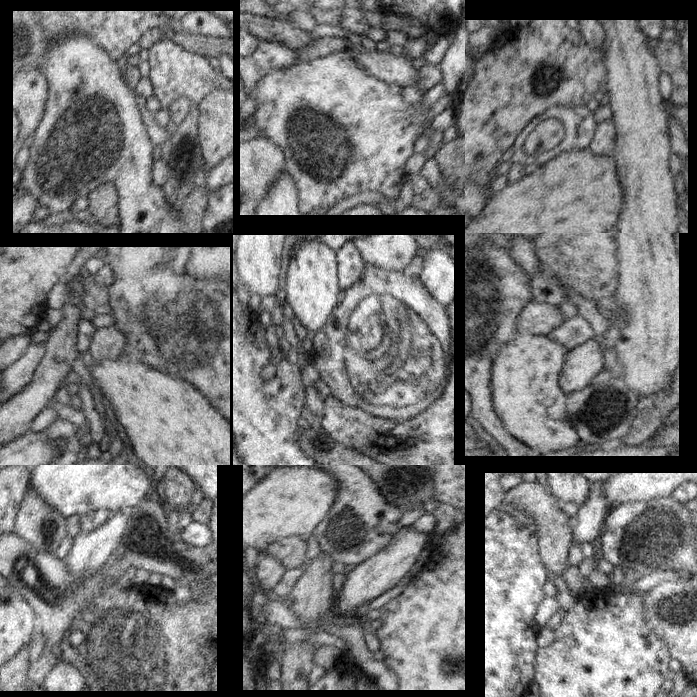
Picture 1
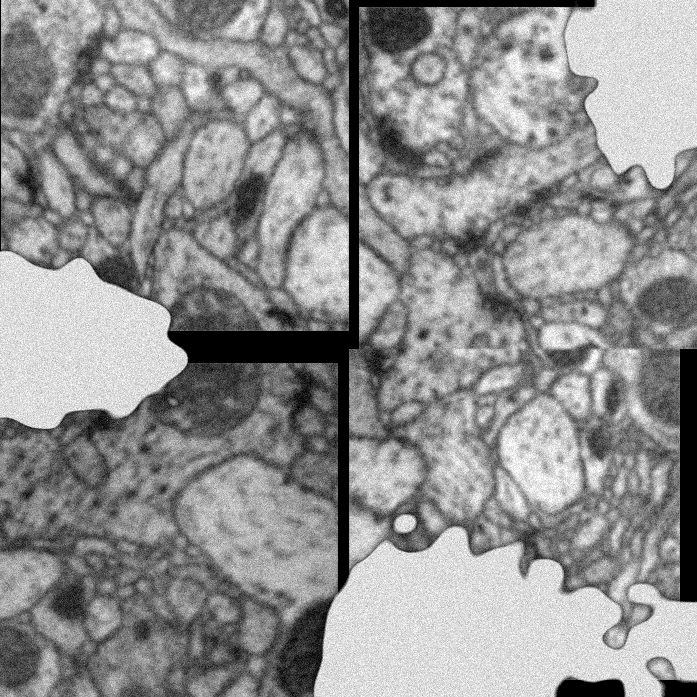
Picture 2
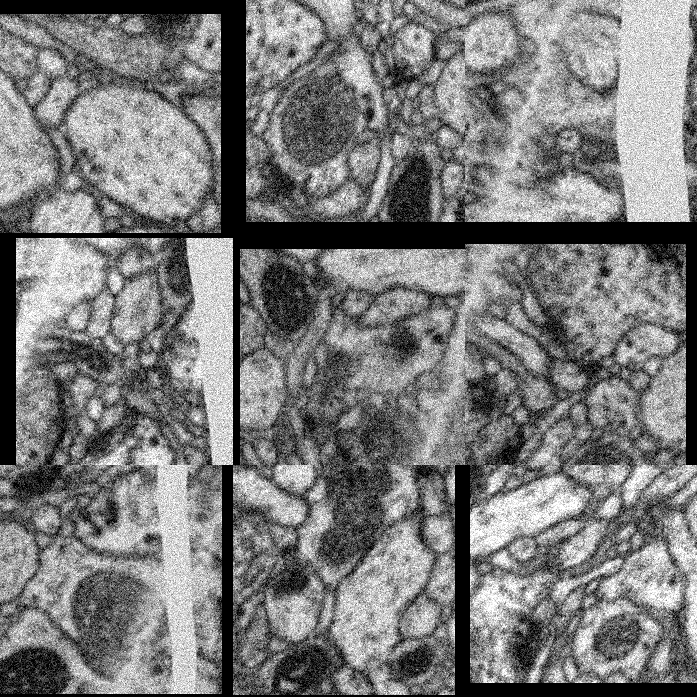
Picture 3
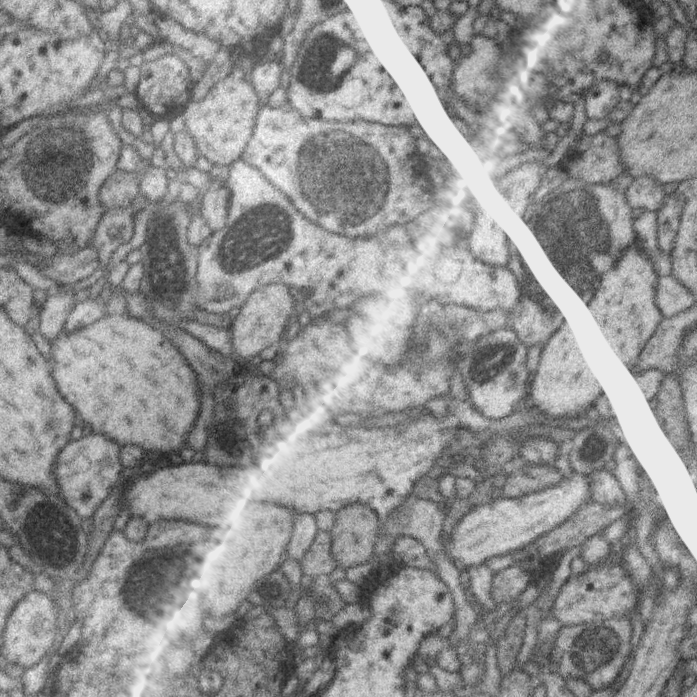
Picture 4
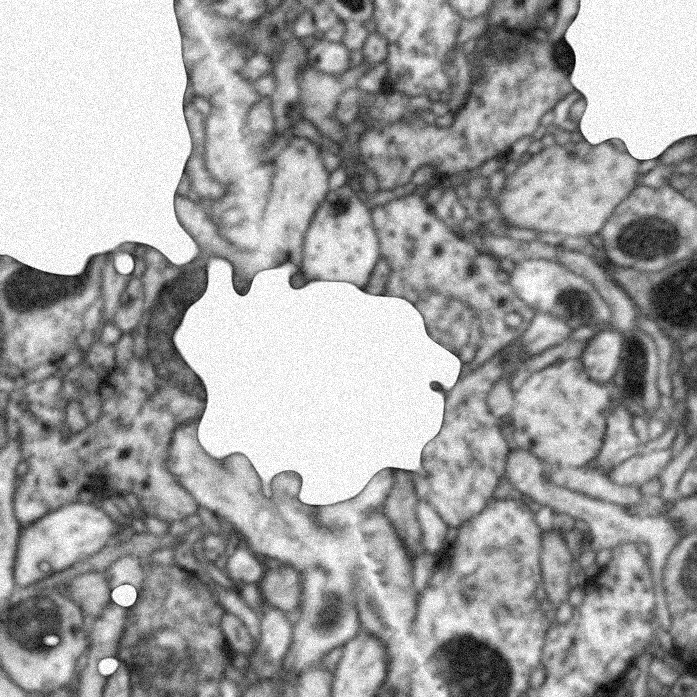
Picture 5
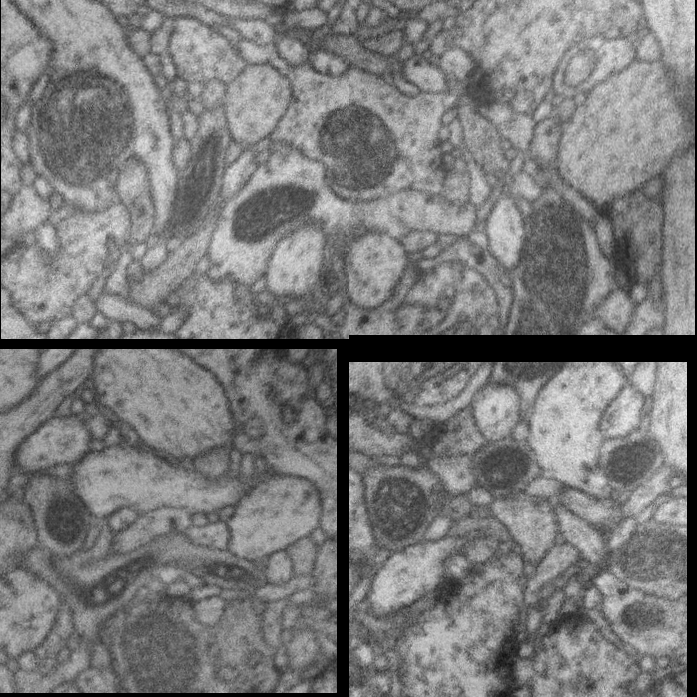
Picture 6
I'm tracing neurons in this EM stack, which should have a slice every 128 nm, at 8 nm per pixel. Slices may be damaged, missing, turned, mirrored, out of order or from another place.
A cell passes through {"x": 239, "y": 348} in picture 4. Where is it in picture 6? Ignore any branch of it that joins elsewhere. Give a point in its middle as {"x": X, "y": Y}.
{"x": 296, "y": 267}

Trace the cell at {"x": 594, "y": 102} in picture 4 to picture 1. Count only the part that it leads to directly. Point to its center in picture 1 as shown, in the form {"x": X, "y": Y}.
{"x": 579, "y": 129}

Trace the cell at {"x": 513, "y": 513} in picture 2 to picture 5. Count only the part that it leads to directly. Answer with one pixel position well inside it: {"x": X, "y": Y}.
{"x": 610, "y": 525}

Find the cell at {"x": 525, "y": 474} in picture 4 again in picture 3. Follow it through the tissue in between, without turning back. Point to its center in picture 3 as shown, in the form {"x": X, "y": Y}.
{"x": 602, "y": 466}

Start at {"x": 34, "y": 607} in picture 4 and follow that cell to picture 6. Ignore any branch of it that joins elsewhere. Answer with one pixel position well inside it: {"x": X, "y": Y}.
{"x": 20, "y": 615}

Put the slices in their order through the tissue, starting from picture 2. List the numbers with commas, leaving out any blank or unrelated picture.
2, 5, 1, 6, 3, 4

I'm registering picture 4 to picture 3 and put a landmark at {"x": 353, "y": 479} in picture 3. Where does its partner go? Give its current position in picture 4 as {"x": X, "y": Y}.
{"x": 568, "y": 245}

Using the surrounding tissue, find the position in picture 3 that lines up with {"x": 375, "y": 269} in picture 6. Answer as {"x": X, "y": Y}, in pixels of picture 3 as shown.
{"x": 586, "y": 39}

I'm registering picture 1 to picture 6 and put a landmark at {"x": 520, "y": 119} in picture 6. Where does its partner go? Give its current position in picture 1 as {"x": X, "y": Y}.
{"x": 472, "y": 176}

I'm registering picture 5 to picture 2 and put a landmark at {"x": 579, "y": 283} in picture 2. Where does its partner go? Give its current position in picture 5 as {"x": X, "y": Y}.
{"x": 566, "y": 225}

